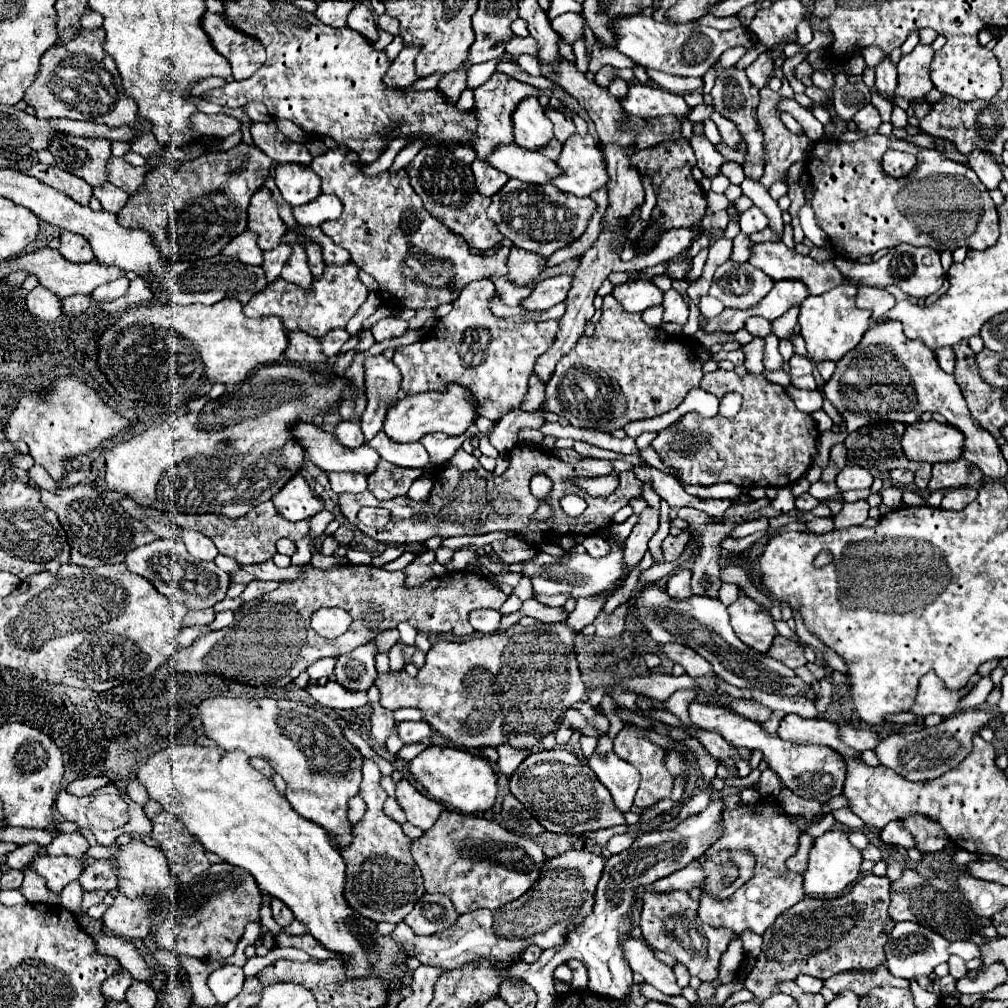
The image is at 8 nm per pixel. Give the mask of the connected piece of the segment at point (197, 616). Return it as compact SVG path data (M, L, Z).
M205 609L205 611L189 611L183 619L183 627L189 627L189 625L209 625L215 617L215 611L213 609Z

